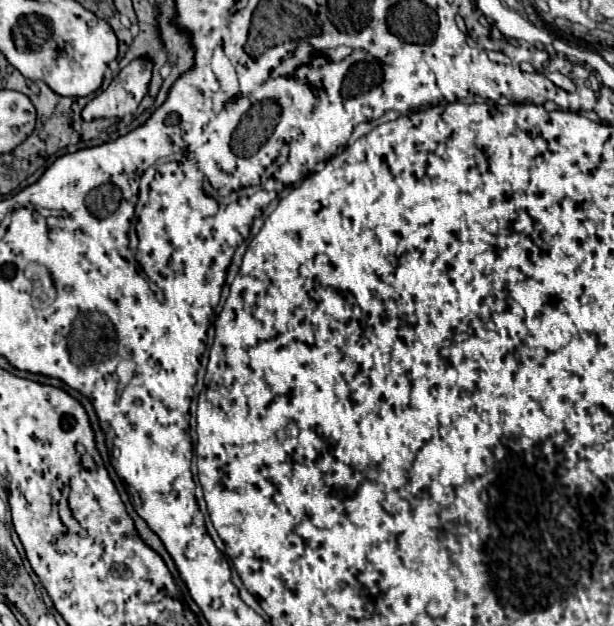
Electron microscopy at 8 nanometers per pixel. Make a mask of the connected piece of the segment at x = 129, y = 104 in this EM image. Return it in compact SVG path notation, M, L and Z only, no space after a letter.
M147 58L131 60L109 84L107 90L97 94L83 110L85 120L115 118L133 114L147 94L153 74L153 64Z

